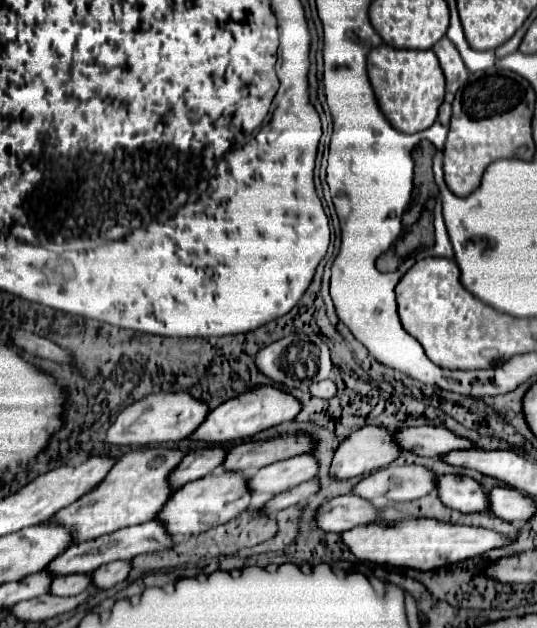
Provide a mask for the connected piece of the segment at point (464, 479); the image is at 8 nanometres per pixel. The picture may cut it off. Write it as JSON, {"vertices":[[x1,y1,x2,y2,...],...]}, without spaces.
{"vertices":[[445,475,437,481,441,501,461,513,489,511,489,493,485,487,467,475]]}

